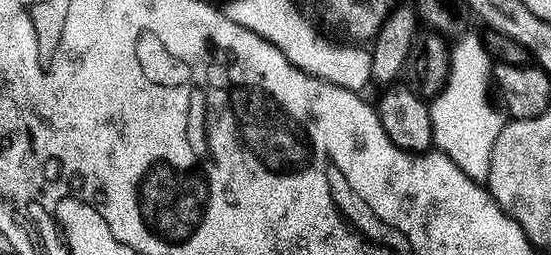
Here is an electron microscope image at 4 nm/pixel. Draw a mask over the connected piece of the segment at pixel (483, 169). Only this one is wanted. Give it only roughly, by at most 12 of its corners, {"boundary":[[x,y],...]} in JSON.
{"boundary":[[463,34],[430,103],[433,146],[485,181],[504,126],[492,60]]}

